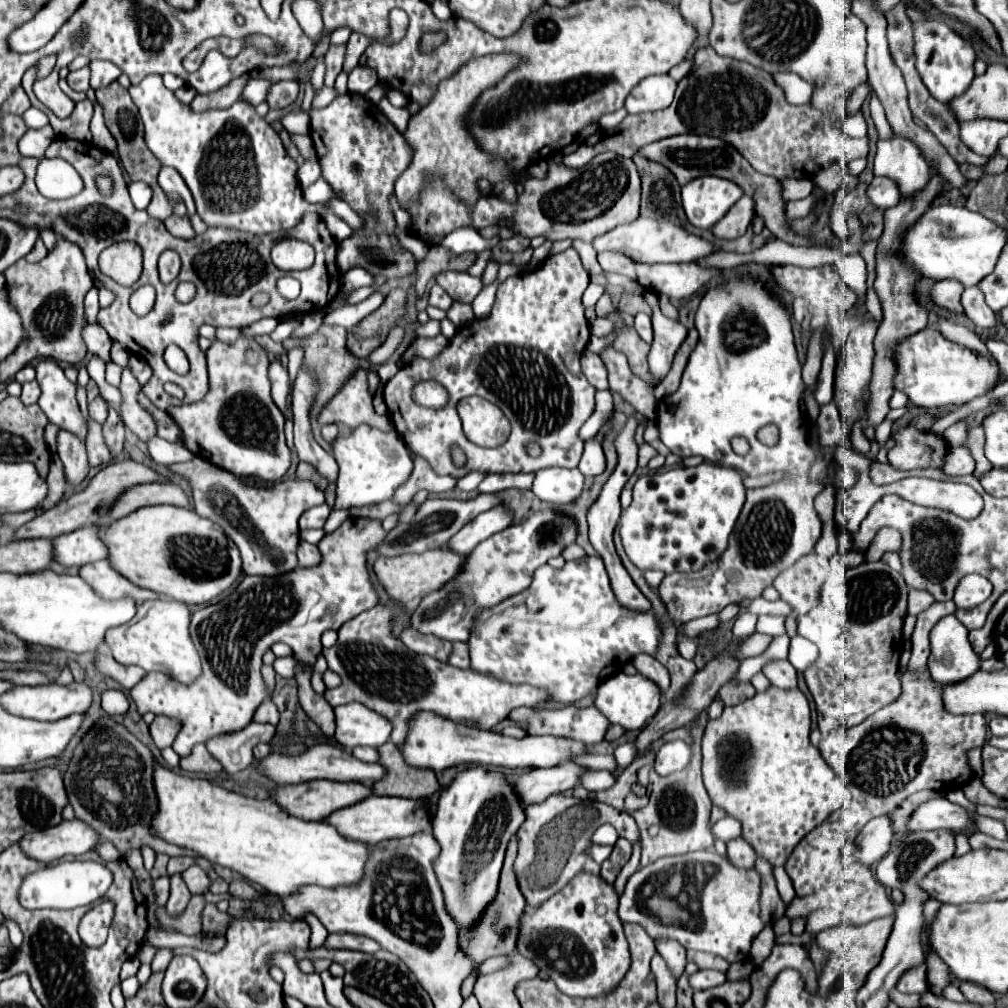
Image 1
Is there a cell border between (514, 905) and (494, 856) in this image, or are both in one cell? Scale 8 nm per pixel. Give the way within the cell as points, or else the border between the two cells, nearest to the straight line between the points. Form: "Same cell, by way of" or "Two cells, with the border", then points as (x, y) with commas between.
Two cells, with the border (460, 929), (468, 928), (472, 925), (483, 914), (484, 909), (494, 900), (494, 897), (496, 897), (508, 843), (513, 839), (513, 836), (517, 836)

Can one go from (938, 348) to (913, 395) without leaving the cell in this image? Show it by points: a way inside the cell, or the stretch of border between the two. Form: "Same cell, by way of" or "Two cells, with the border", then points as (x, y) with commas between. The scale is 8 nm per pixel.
Same cell, by way of (938, 352)

